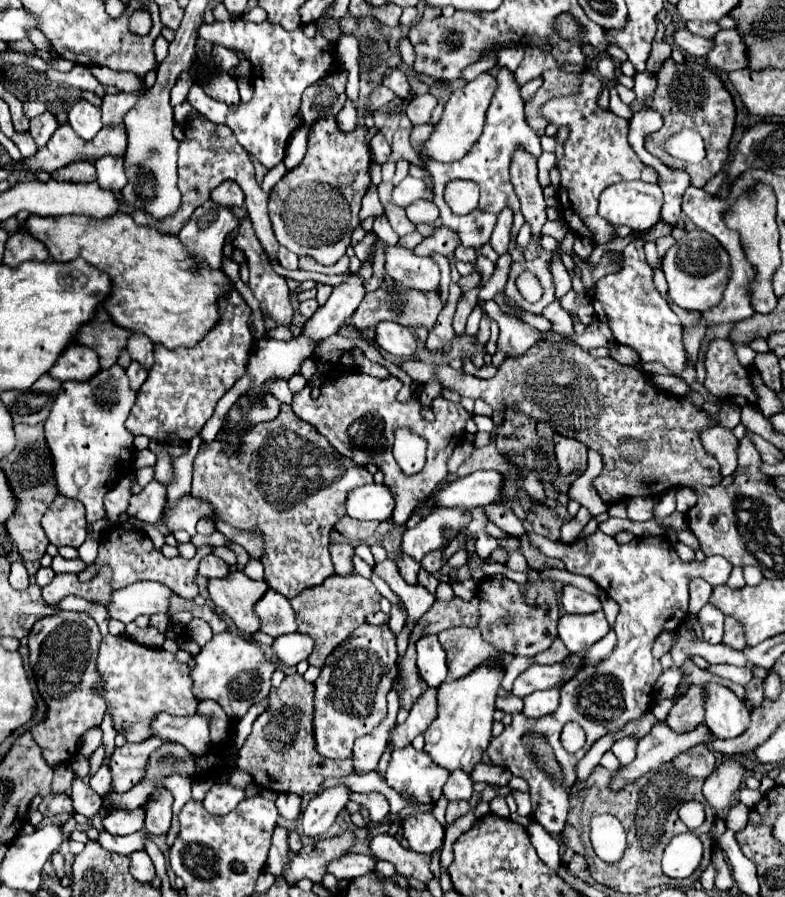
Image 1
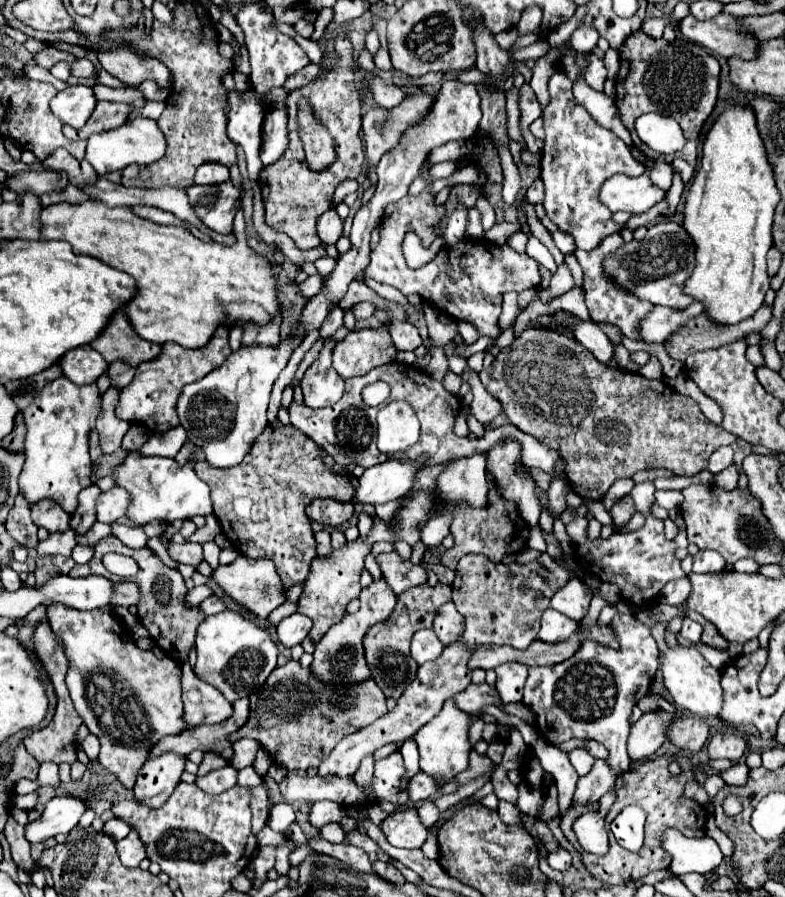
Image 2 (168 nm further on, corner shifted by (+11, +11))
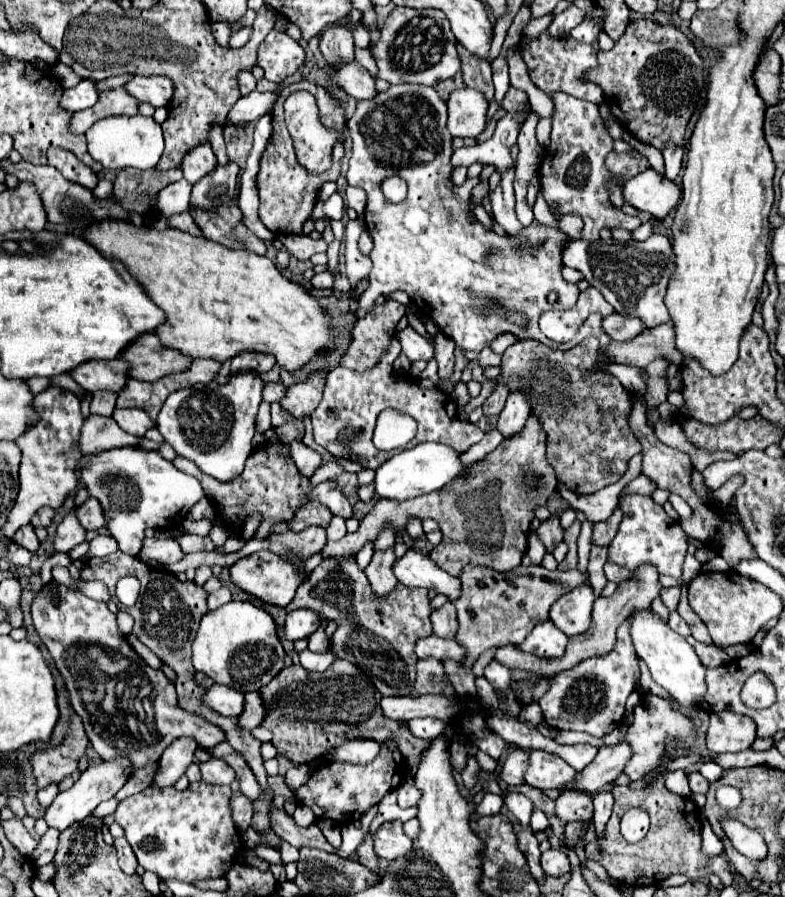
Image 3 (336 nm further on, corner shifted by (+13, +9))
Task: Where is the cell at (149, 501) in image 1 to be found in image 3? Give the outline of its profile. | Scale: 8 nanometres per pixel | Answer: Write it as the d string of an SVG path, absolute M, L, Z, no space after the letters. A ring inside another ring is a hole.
M89 498L85 504L79 506L77 518L79 518L79 522L83 524L85 530L101 530L101 528L105 528L103 508L101 508L99 500L95 500L95 498Z

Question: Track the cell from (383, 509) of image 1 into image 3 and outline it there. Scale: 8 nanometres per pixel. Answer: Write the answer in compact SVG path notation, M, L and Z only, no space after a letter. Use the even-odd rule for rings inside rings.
M435 442L417 444L415 448L395 454L391 460L383 462L375 470L375 480L373 480L375 494L387 500L399 500L399 502L409 500L409 498L443 488L447 482L451 482L455 476L463 474L465 470L467 468L459 462L459 454L455 454L449 446L435 444Z

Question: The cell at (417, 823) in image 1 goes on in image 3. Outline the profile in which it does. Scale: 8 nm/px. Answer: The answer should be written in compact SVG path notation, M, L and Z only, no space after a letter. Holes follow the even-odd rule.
M393 820L381 824L381 828L373 836L373 844L379 858L395 860L399 856L405 856L411 850L413 840L403 832L403 822Z

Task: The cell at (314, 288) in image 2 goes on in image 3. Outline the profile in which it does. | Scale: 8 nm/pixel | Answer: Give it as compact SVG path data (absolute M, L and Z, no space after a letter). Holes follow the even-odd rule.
M323 272L323 274L315 274L311 278L311 284L315 290L325 290L325 288L333 288L333 274L331 272Z

